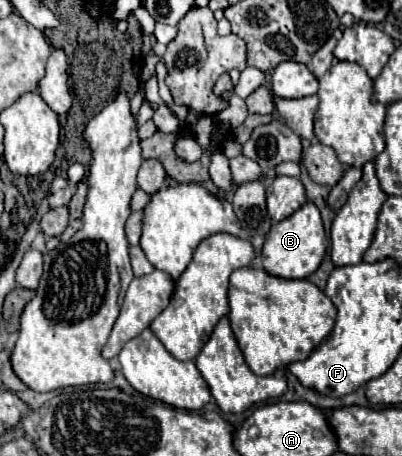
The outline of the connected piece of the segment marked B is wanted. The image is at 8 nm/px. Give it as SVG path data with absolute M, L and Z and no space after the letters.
M306 203L290 217L272 225L272 229L266 235L264 249L262 249L262 267L266 273L274 277L306 279L320 267L326 255L326 247L328 243L326 243L326 233L324 233L320 211L314 203Z

